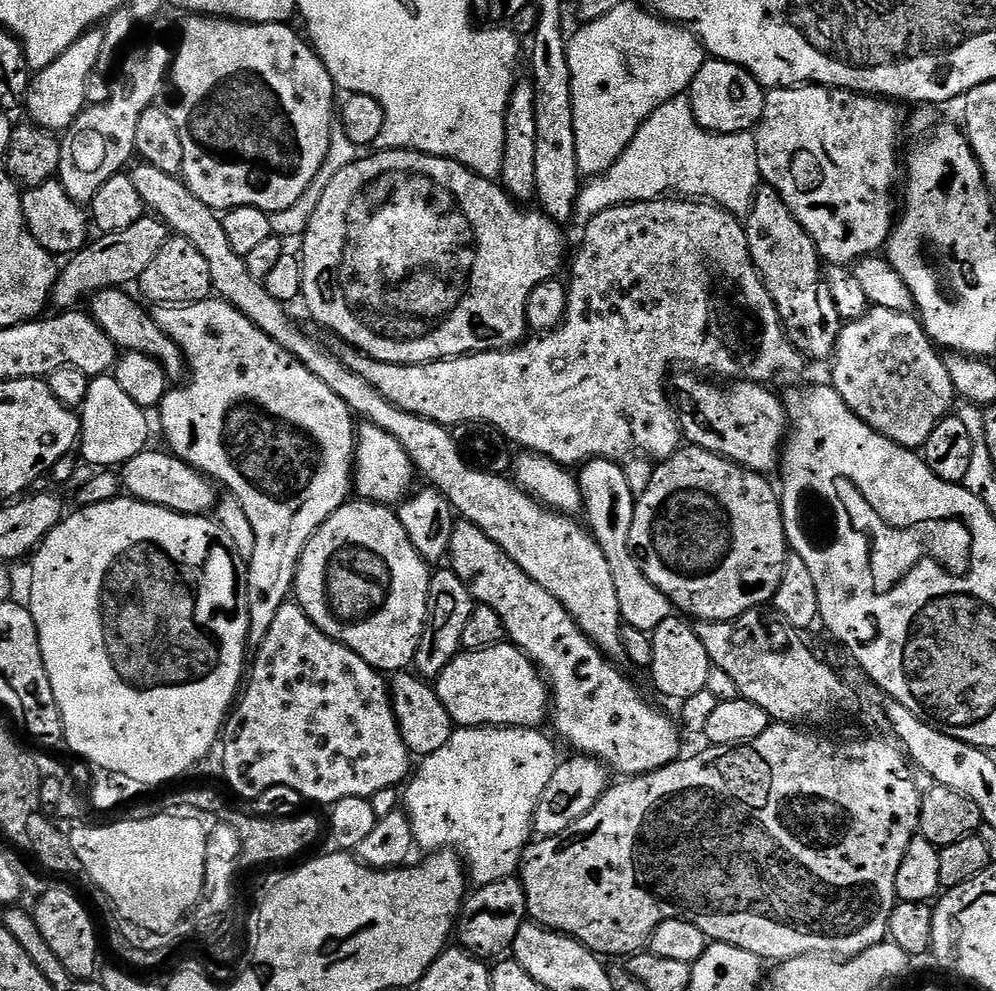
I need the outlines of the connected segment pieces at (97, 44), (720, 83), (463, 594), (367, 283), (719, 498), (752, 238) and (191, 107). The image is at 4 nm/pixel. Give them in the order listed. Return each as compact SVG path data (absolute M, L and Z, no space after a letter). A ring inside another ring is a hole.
M93 26L87 32L81 32L76 40L67 45L50 66L39 69L31 77L26 97L26 111L28 110L31 123L48 132L63 134L68 131L71 124L79 118L88 104L86 86L89 78L96 72L98 58L101 57L103 44L103 31Z
M715 58L705 59L690 89L694 118L701 128L717 134L752 132L764 113L765 95L765 89L753 78L751 72Z
M444 567L436 570L441 572L433 571L428 581L428 621L414 661L415 671L424 678L440 676L442 670L446 670L448 663L461 651L462 630L466 630L466 621L470 619L474 607L472 596L462 578L458 578L451 567Z
M389 148L389 149L387 149L387 150L376 150L376 151L373 151L373 152L372 152L372 153L371 153L371 154L364 154L364 155L361 155L361 156L364 156L364 157L362 157L362 158L361 158L361 160L356 160L356 161L354 161L354 162L353 162L353 164L348 164L348 165L346 165L346 166L345 166L345 168L340 168L340 169L338 169L338 170L337 170L337 172L336 172L336 173L334 173L334 174L333 174L333 176L332 176L332 181L330 181L330 182L329 182L329 184L328 184L328 185L326 185L326 186L325 186L325 188L324 188L324 193L322 193L322 194L321 194L321 196L320 196L320 201L318 201L318 202L317 202L317 204L316 204L316 209L314 209L314 210L313 210L313 212L312 212L312 217L310 217L310 218L309 218L309 220L308 220L308 229L306 229L306 230L305 230L305 232L304 232L304 252L303 252L303 251L302 251L302 263L303 263L303 266L304 266L304 291L303 291L303 293L302 293L302 300L303 300L303 303L305 303L305 302L306 302L306 303L308 303L308 312L309 312L309 314L310 314L310 315L312 315L312 316L313 316L313 318L314 318L314 319L316 319L316 320L317 320L317 322L318 322L318 323L320 323L320 324L321 324L321 326L322 326L322 327L324 327L324 328L329 328L329 330L330 330L330 331L332 331L332 332L333 332L333 334L334 334L334 335L336 335L336 336L340 336L340 337L336 337L336 338L339 338L339 339L340 339L340 340L341 340L341 341L343 341L343 343L346 343L346 344L350 344L350 345L352 345L352 347L353 347L353 348L355 348L355 349L356 349L356 351L357 351L357 352L363 352L363 353L364 353L364 355L365 355L365 356L369 356L369 357L370 357L370 358L374 358L374 359L375 359L375 360L377 360L377 361L378 361L378 362L382 362L382 363L383 363L383 364L429 364L429 363L430 363L430 362L434 362L434 361L435 361L435 360L451 360L451 359L452 359L452 357L454 357L454 356L468 356L468 355L470 355L470 354L471 354L471 353L472 353L472 352L502 352L502 351L505 351L505 350L507 350L507 349L509 349L509 348L515 348L515 347L517 347L517 345L519 345L519 344L520 344L520 343L521 343L521 341L523 341L523 340L524 340L524 339L525 339L525 336L526 336L526 329L527 329L527 328L528 328L528 319L527 319L527 318L526 318L526 302L527 302L527 301L528 301L528 299L529 299L529 298L530 298L530 294L531 294L531 293L532 293L532 291L533 291L533 290L534 290L534 286L538 286L538 285L539 285L539 284L541 284L541 283L542 283L542 282L546 282L546 281L547 281L547 280L550 280L550 279L553 279L553 277L555 277L555 276L556 276L556 275L557 275L557 273L559 273L559 272L556 272L556 271L558 271L558 270L559 270L559 268L560 268L560 267L562 267L562 266L563 266L563 264L564 264L564 267L565 267L565 264L566 264L566 256L565 256L565 260L564 260L564 236L563 236L563 234L562 234L562 233L560 233L560 232L563 232L563 231L562 231L562 228L561 228L561 225L559 225L559 224L557 224L557 223L556 223L556 222L555 222L555 221L553 221L553 220L551 220L551 219L549 219L549 217L548 217L548 216L546 216L546 215L544 215L544 213L543 213L543 212L541 212L541 211L539 211L539 210L533 210L533 212L528 212L528 213L524 213L524 212L523 212L523 210L522 210L522 209L520 209L520 208L523 208L523 207L521 207L521 205L520 205L520 204L519 204L519 203L517 203L517 201L515 201L515 200L513 200L513 199L512 199L512 197L511 197L511 196L509 196L509 195L508 195L508 193L507 193L507 192L505 192L505 191L504 191L504 189L503 189L503 187L501 187L501 185L500 185L500 184L499 184L499 183L496 183L496 182L493 182L493 181L490 181L490 180L485 180L485 179L484 179L484 177L483 177L483 176L477 176L477 175L476 175L476 173L474 173L474 172L471 172L471 171L470 171L470 169L469 169L469 168L466 168L466 167L464 167L464 165L463 165L463 164L460 164L460 163L459 163L459 162L458 162L458 161L456 161L456 160L447 160L447 158L445 158L445 156L431 156L431 155L430 155L430 154L426 154L426 153L425 153L425 152L411 152L411 151L410 151L410 150L409 150L409 149L408 149L408 148Z
M695 446L681 447L670 459L655 465L650 486L646 486L646 490L636 502L634 526L630 526L630 550L642 574L646 574L646 578L650 578L650 582L654 582L654 586L658 586L658 590L662 590L662 594L666 594L681 613L689 612L684 614L689 617L696 616L697 621L737 620L742 614L764 606L760 604L766 603L767 600L768 603L775 601L778 582L782 582L782 570L790 549L784 536L784 515L780 513L780 497L777 489L772 489L764 480L767 479L759 472L752 472L732 460L727 460L725 456L716 456L704 448Z
M767 186L757 188L752 209L746 217L746 227L750 254L770 298L774 298L774 306L793 346L809 361L827 361L838 342L842 321L830 298L825 269L820 269L821 254L810 234L806 234L804 227L793 218L790 206L782 202L778 190Z
M192 14L187 17L184 29L180 32L180 49L175 49L174 59L170 64L170 84L176 87L180 95L180 101L176 108L171 109L174 118L174 126L178 126L178 138L182 138L182 162L184 171L182 179L184 184L206 206L215 208L217 213L223 214L229 208L241 208L250 206L269 214L284 212L292 208L308 192L308 187L316 180L316 175L324 168L324 159L332 148L332 124L334 128L334 113L338 108L338 89L336 83L330 78L326 66L320 61L320 55L303 35L300 36L294 29L288 28L287 23L283 24L245 24L217 18L214 16L202 16Z

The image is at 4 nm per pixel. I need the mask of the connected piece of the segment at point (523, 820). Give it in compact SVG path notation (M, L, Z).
M457 727L455 731L453 731L452 737L450 738L450 742L446 742L446 746L442 746L442 750L434 750L434 754L430 754L429 756L423 757L419 761L418 767L415 769L414 775L407 781L406 791L403 793L402 800L406 805L406 811L408 813L408 817L410 818L410 826L412 827L412 833L414 834L414 838L416 839L416 848L422 850L425 848L425 853L431 854L433 852L443 852L445 850L455 850L462 857L465 865L467 875L470 877L471 883L473 880L473 885L479 886L481 884L489 884L490 882L498 882L499 880L507 880L509 878L515 877L517 875L518 869L522 863L522 857L524 855L525 848L528 847L530 843L530 837L533 835L534 829L532 827L532 819L534 818L534 814L538 810L538 802L542 798L543 792L546 790L546 786L550 783L550 778L554 775L554 770L556 769L556 765L558 763L558 755L556 756L556 748L552 745L553 737L551 735L543 736L543 731L540 728L462 728Z

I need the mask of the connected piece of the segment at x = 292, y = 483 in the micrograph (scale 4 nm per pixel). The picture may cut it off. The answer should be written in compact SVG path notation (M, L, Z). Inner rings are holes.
M209 298L200 300L197 304L185 304L183 306L169 306L167 304L152 304L150 311L154 322L165 334L173 340L180 348L180 354L184 358L186 365L186 381L181 383L181 388L173 387L160 399L158 413L160 412L160 428L164 431L164 436L168 439L167 447L172 455L179 460L184 460L187 464L197 468L199 472L211 478L217 485L229 488L231 499L236 500L246 510L246 518L250 518L250 530L254 530L254 554L247 557L248 577L246 578L246 598L248 599L248 642L249 645L259 646L270 631L270 625L274 622L274 617L278 615L278 610L289 603L296 586L296 568L300 564L300 559L304 553L304 548L310 542L310 538L320 529L343 504L349 503L350 493L354 488L354 465L356 462L356 433L358 431L357 421L354 413L348 409L346 402L322 382L322 378L314 378L298 358L291 356L278 342L274 342L250 318L246 318L234 306L230 306L226 301L219 298Z

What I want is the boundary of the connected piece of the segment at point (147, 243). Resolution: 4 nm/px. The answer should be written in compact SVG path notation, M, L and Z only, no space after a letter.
M151 215L141 216L134 226L117 232L106 232L97 235L91 242L84 245L79 252L67 257L65 266L57 275L56 285L52 287L51 307L56 310L72 310L79 300L87 301L96 292L107 288L124 288L139 281L141 274L158 258L158 250L170 238L170 229L163 220Z

